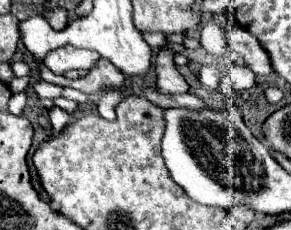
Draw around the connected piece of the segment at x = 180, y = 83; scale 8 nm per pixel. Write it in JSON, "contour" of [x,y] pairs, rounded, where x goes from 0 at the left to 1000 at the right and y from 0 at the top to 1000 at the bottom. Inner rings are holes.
{"contour":[[[570,191],[543,217],[543,243],[536,243],[536,322],[543,322],[543,348],[536,348],[536,374],[557,391],[557,400],[584,400],[584,409],[632,409],[646,400],[646,365],[632,348],[632,330],[612,313],[605,278],[598,278],[598,217],[584,217]]]}

